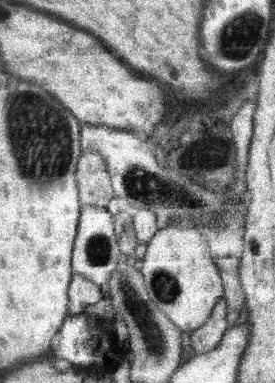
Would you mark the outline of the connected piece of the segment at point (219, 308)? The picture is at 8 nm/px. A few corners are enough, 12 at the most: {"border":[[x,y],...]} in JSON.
{"border":[[227,300],[190,335],[197,355],[213,351],[230,328]]}

